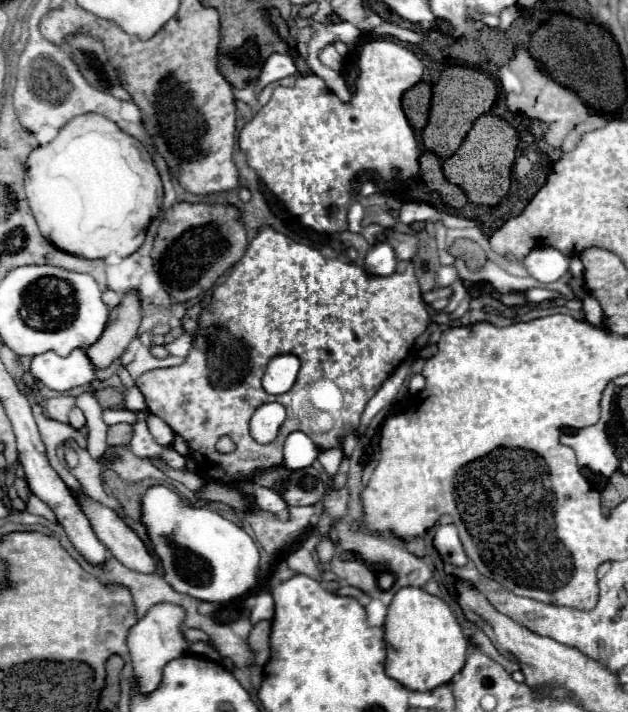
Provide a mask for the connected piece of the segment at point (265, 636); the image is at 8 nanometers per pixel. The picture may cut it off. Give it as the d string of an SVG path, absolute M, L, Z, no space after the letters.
M259 621L251 633L249 633L249 639L247 639L247 645L249 649L253 651L255 655L255 665L263 667L269 659L269 653L271 653L271 647L269 647L269 633L271 633L271 621Z

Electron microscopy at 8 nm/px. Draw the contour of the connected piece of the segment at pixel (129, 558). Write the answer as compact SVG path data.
M69 489L69 493L73 495L75 503L77 503L79 509L83 511L83 515L89 519L89 523L91 523L97 539L111 551L111 555L113 555L117 561L121 561L125 567L129 567L129 569L133 569L133 571L139 571L139 573L153 573L153 571L155 571L155 565L157 565L157 563L155 563L155 557L147 551L147 547L143 545L143 541L123 523L123 519L121 519L113 509L109 509L109 507L105 507L105 505L99 505L99 503L93 501L89 495L77 493L75 489Z

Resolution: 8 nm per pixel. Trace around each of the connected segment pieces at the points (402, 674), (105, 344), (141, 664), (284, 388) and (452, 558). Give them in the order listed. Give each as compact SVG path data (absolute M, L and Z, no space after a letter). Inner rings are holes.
M403 587L395 593L387 607L383 629L387 641L387 675L413 691L425 693L445 685L465 665L469 641L459 621L441 597L433 597L421 587Z
M135 293L123 295L121 303L109 313L109 321L101 337L85 351L95 369L105 369L123 355L127 345L137 335L139 321L141 321L139 297Z
M157 603L153 605L129 631L127 645L131 651L133 661L133 675L139 677L139 687L143 693L151 693L155 685L161 681L161 671L167 661L173 661L175 657L181 657L189 651L189 641L183 637L183 621L185 621L185 609L175 603Z
M279 355L269 363L269 369L262 379L264 389L273 395L287 393L297 377L299 361L293 355Z
M439 525L433 537L433 547L437 549L437 553L445 563L451 563L455 567L463 567L469 561L459 541L455 525Z

